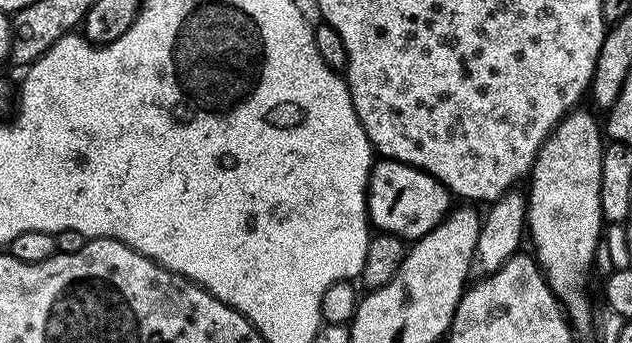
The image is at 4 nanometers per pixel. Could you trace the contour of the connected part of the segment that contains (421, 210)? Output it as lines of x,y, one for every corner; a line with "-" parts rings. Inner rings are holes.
379,159
372,164
367,184
367,215
378,232
418,239
436,229
452,208
453,195
433,175
400,161

